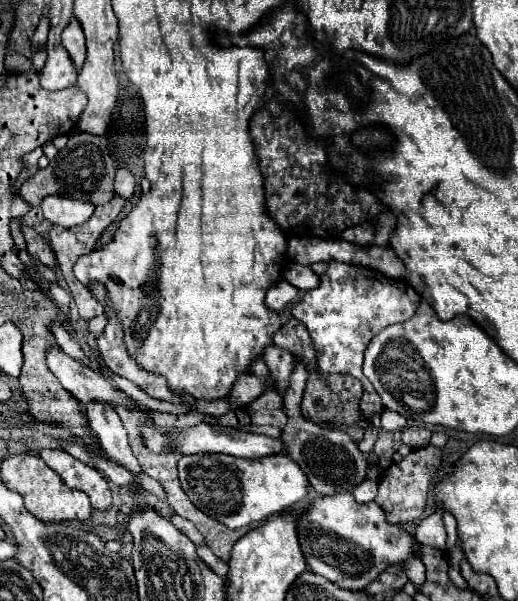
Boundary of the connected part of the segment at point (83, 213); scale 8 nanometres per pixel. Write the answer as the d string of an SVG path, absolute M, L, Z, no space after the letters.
M45 197L41 207L43 207L43 215L49 223L61 225L65 229L85 223L91 217L91 213L95 211L95 205L91 205L87 201L75 201L69 197Z

